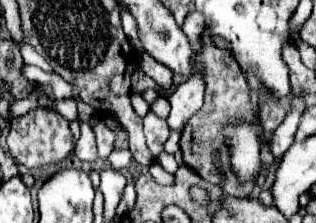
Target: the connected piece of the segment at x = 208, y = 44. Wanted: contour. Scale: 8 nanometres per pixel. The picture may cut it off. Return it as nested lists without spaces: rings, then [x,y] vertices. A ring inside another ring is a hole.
[[[206,29],[200,35],[200,49],[194,53],[194,61],[192,61],[192,73],[204,73],[204,83],[206,83],[206,95],[204,95],[204,105],[202,109],[190,117],[190,121],[184,125],[182,129],[182,139],[180,139],[180,147],[182,147],[182,157],[184,163],[194,169],[204,181],[214,183],[216,185],[216,165],[214,165],[214,155],[220,157],[222,169],[224,169],[224,181],[222,181],[222,189],[230,195],[234,195],[234,189],[238,191],[238,197],[246,197],[254,183],[246,183],[246,185],[238,185],[238,179],[234,177],[232,171],[226,173],[224,161],[228,161],[228,151],[222,137],[222,127],[226,123],[230,123],[232,119],[252,119],[254,117],[254,107],[252,107],[252,97],[250,97],[250,89],[246,83],[246,77],[240,69],[240,65],[236,63],[234,55],[228,49],[218,49],[212,41],[212,33]]]

